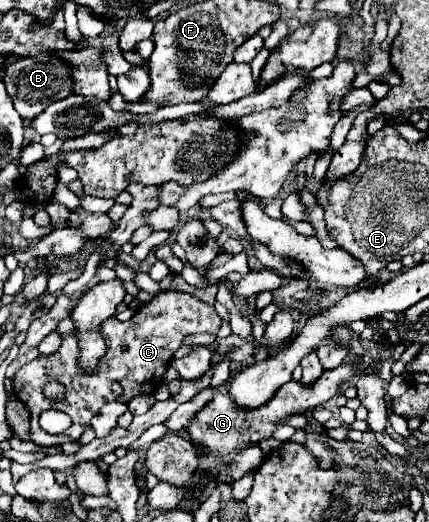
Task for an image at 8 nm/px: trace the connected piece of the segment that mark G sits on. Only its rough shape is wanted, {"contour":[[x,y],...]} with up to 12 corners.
{"contour":[[352,364],[314,384],[290,380],[262,408],[214,396],[192,420],[192,442],[240,452],[280,422],[326,404],[354,376]]}

